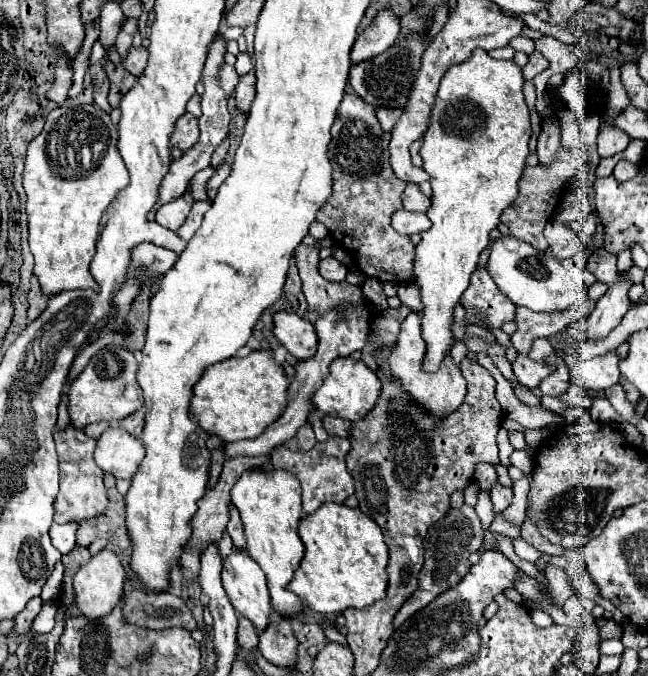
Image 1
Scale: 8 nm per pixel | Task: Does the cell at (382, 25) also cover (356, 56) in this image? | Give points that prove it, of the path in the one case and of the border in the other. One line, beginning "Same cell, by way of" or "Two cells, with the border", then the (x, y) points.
Same cell, by way of (381, 42)

